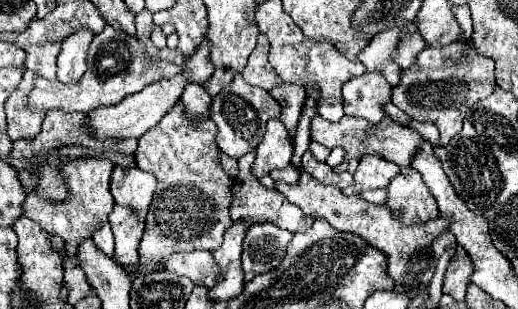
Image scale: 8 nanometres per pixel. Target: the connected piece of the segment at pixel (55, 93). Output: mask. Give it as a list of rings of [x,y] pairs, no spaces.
[[[105,26],[101,34],[97,34],[89,46],[87,54],[87,72],[77,84],[63,84],[59,80],[37,78],[35,88],[29,94],[31,110],[49,110],[59,108],[65,112],[91,112],[101,106],[119,104],[125,96],[141,92],[147,84],[157,82],[161,78],[175,76],[181,68],[163,58],[149,58],[145,54],[145,44],[135,38],[119,32],[111,26]]]

